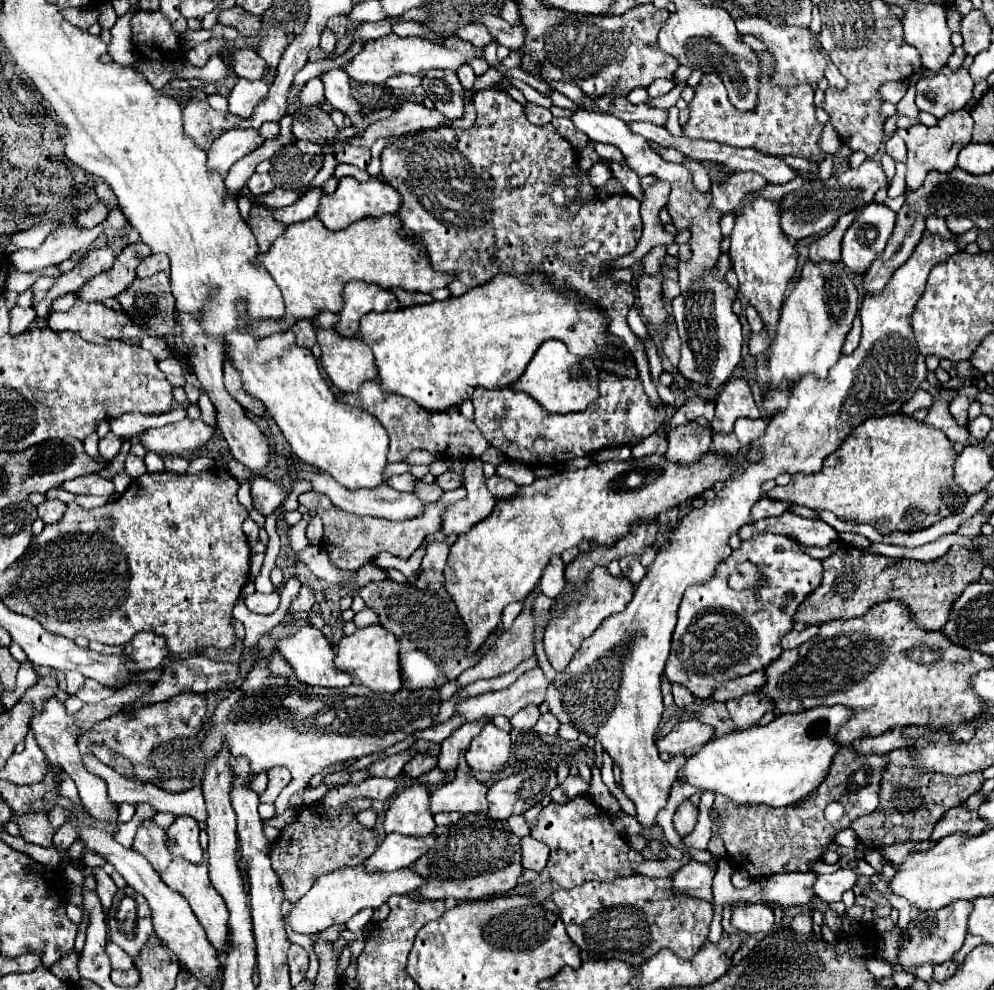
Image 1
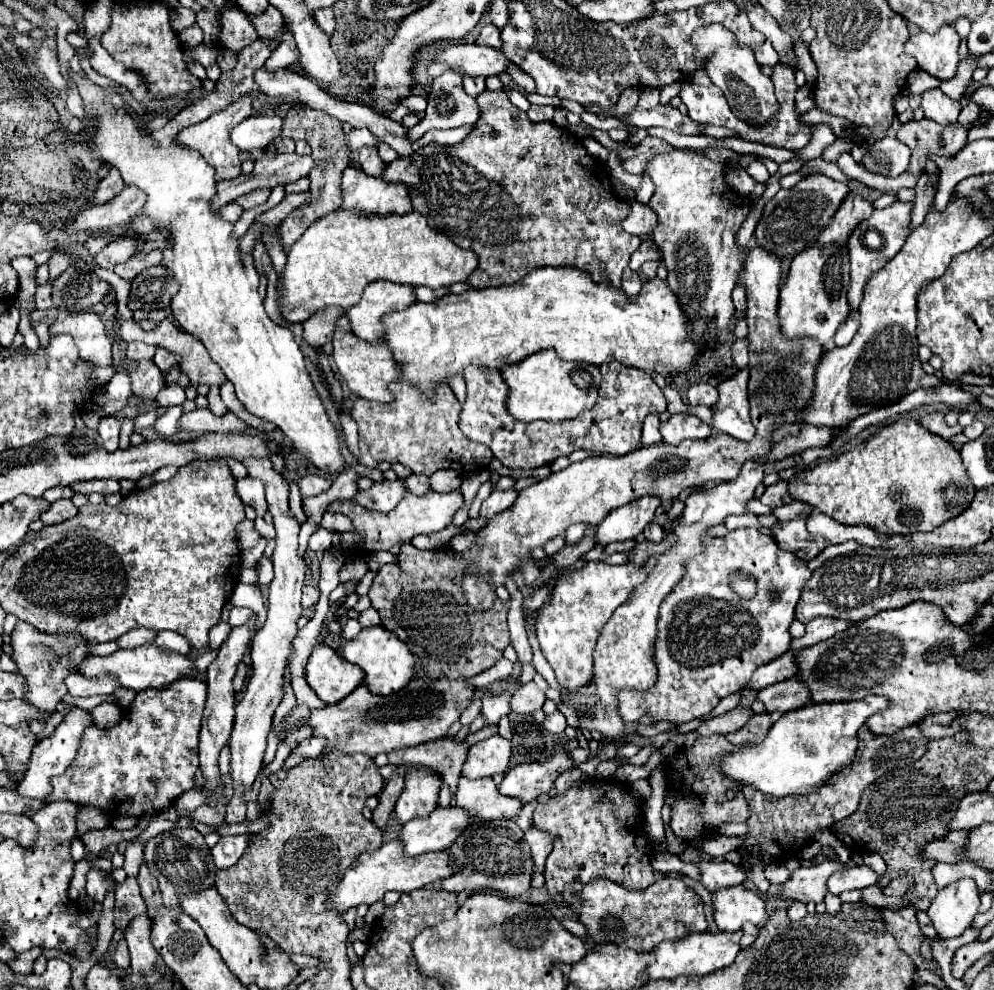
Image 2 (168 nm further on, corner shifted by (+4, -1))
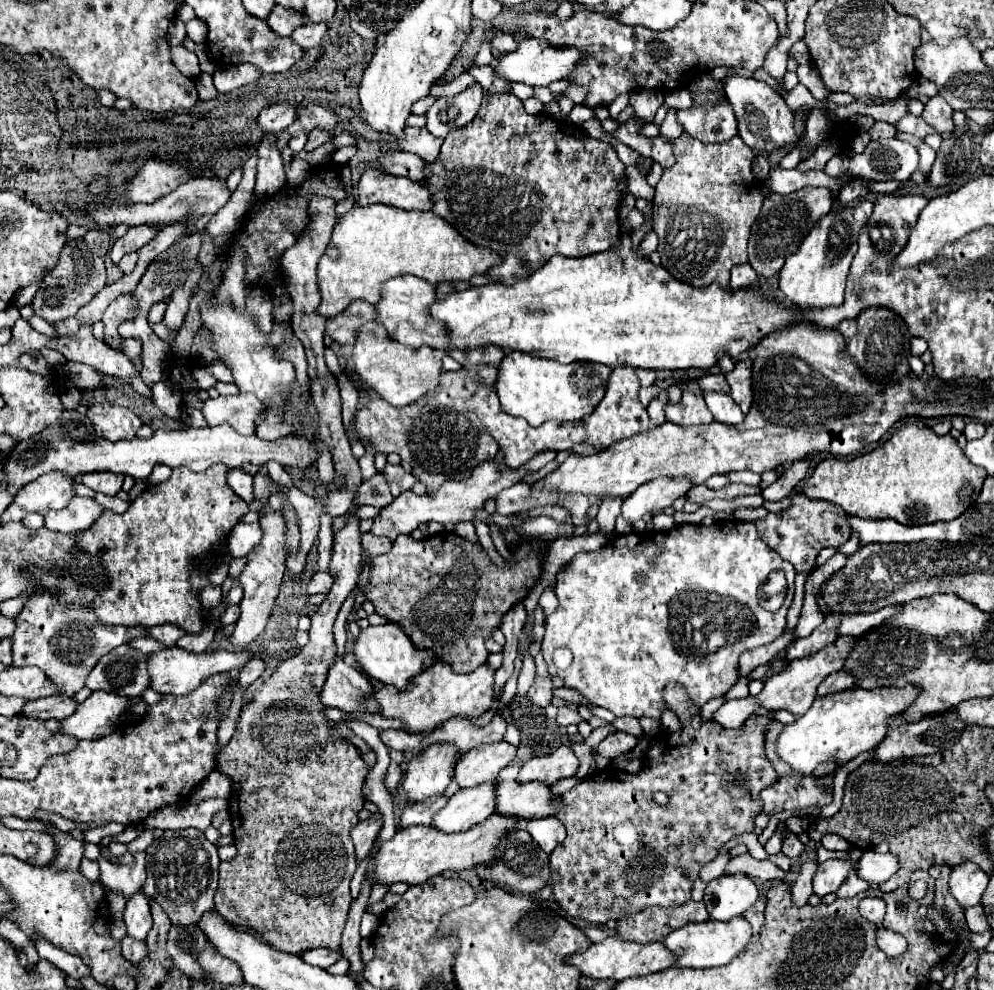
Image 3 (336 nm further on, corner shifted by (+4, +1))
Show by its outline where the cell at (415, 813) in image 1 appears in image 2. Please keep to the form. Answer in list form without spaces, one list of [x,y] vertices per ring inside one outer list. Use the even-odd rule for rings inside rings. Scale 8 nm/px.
[[[410,771],[406,775],[404,791],[400,793],[394,805],[394,821],[404,825],[410,819],[426,819],[436,809],[440,779],[436,773],[428,771]]]

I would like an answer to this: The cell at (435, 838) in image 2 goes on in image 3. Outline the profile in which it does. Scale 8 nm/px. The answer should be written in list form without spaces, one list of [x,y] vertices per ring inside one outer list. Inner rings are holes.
[[[498,779],[484,781],[470,789],[460,789],[448,805],[434,815],[432,825],[440,831],[458,833],[482,823],[496,811],[496,783]]]

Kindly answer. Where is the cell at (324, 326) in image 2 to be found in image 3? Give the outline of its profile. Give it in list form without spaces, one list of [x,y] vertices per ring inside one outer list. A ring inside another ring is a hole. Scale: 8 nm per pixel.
[[[358,299],[354,301],[344,313],[336,315],[336,317],[330,317],[326,321],[326,331],[328,335],[338,341],[338,343],[356,343],[358,339],[358,333],[360,333],[360,327],[368,321],[374,321],[376,319],[376,309],[374,305]]]

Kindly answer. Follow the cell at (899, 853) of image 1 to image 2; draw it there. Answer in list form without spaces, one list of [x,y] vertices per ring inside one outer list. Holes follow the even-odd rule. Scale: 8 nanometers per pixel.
[[[954,831],[944,835],[942,839],[930,841],[922,847],[922,855],[928,861],[944,861],[944,863],[952,863],[954,861],[954,849],[958,849],[958,845],[962,845],[962,841],[966,841],[966,831]]]

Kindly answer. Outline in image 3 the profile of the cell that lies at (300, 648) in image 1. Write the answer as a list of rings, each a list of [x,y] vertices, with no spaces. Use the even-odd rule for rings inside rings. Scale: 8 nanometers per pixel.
[[[336,657],[334,667],[330,667],[320,701],[326,707],[336,707],[346,713],[380,713],[368,677],[352,665],[346,665],[340,657]]]

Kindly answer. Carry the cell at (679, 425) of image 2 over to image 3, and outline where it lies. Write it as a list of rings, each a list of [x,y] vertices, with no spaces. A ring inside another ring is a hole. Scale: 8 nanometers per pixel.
[[[684,391],[682,399],[678,403],[666,405],[666,419],[676,425],[684,425],[684,427],[714,421],[712,413],[708,411],[708,407],[704,403],[704,397],[692,393],[692,391]]]

